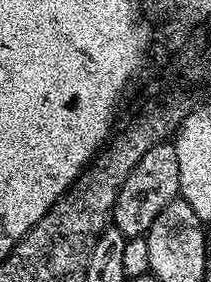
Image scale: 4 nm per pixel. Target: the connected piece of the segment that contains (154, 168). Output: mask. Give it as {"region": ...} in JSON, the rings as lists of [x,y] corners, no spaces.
{"region":[[[171,142],[152,144],[151,148],[141,154],[141,160],[133,166],[129,178],[115,196],[113,224],[123,232],[125,237],[143,236],[153,226],[153,218],[161,212],[170,200],[179,196],[179,167],[175,145]]]}

